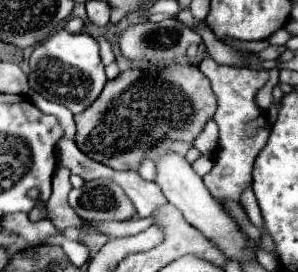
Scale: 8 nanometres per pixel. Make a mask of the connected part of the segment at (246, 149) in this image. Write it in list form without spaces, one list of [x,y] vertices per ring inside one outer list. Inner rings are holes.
[[[207,56],[199,62],[199,70],[209,80],[213,80],[211,88],[213,88],[213,94],[217,96],[215,122],[219,126],[219,152],[217,152],[213,170],[203,178],[203,182],[209,188],[209,192],[215,198],[219,198],[219,202],[223,202],[225,198],[239,202],[241,192],[253,180],[251,178],[253,162],[255,162],[257,154],[263,150],[263,146],[267,144],[269,130],[271,130],[271,124],[269,124],[265,112],[259,110],[255,104],[255,94],[259,88],[265,86],[269,72],[267,70],[221,66],[211,56]]]

